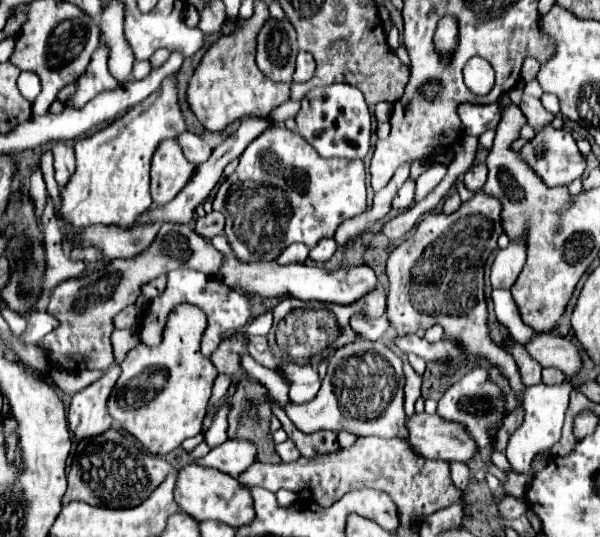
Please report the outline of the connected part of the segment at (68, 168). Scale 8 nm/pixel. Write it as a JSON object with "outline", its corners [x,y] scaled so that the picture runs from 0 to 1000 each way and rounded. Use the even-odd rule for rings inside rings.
{"outline":[[[98,264],[87,276],[87,285],[90,291],[92,333],[98,350],[105,352],[125,318],[123,277],[105,264]]]}

